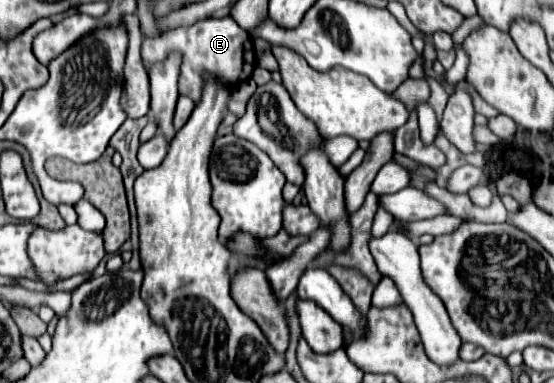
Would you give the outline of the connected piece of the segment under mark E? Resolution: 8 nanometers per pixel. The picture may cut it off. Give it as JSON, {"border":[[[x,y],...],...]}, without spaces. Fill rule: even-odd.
{"border":[[[232,17],[222,19],[204,19],[190,27],[178,27],[172,31],[166,31],[158,39],[144,39],[142,43],[142,59],[144,65],[150,67],[154,61],[166,59],[166,53],[170,51],[182,51],[182,73],[180,73],[180,95],[192,97],[196,103],[202,93],[202,69],[214,69],[214,73],[222,73],[226,81],[234,81],[238,85],[240,81],[248,79],[256,67],[256,53],[254,53],[254,41],[250,33],[246,33]]]}

